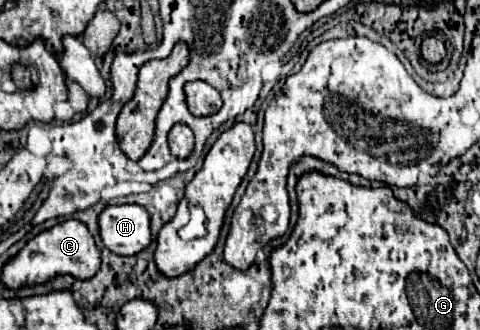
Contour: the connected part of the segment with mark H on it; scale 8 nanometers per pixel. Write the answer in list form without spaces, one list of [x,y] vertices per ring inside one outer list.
[[[106,206],[98,218],[100,236],[108,250],[118,256],[132,256],[150,246],[150,214],[144,206]]]

